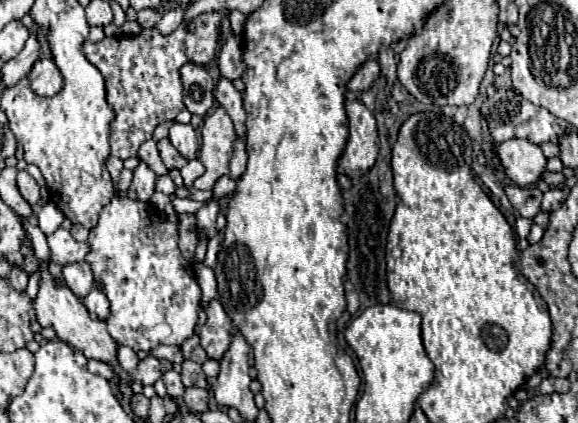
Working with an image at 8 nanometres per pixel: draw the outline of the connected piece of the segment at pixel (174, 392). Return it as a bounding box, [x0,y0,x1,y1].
[164,371,186,399]

